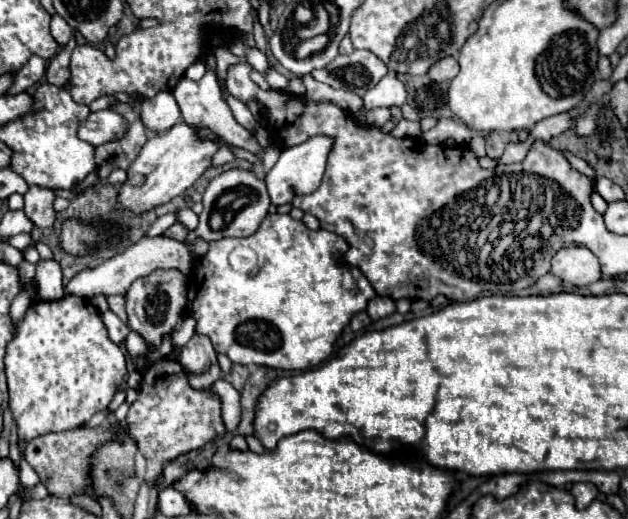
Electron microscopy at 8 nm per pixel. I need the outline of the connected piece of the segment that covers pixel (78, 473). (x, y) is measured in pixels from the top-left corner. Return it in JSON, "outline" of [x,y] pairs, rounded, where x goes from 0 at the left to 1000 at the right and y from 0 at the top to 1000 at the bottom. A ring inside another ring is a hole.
{"outline":[[[174,821],[167,825],[119,825],[116,832],[97,832],[97,836],[78,836],[78,840],[62,840],[59,848],[49,848],[40,863],[40,882],[46,898],[62,913],[65,933],[78,944],[78,952],[110,952],[116,956],[119,948],[142,940],[139,925],[139,898],[145,875],[167,852],[174,852],[180,832]]]}

